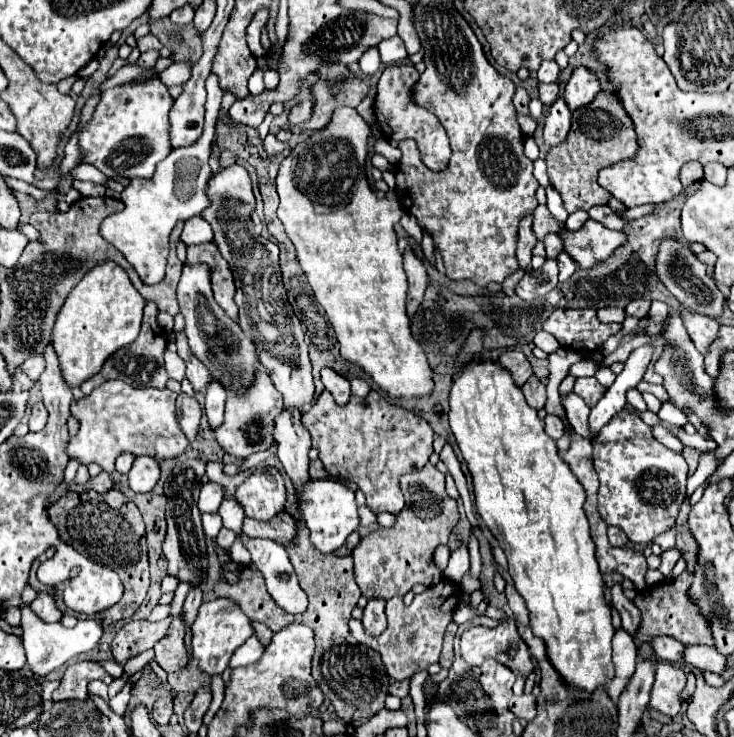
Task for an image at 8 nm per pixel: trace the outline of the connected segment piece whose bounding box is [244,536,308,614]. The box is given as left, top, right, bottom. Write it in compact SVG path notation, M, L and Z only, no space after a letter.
M246 538L244 544L252 554L252 564L262 572L272 600L290 614L302 614L308 606L308 596L302 590L294 566L290 564L284 546L266 538Z

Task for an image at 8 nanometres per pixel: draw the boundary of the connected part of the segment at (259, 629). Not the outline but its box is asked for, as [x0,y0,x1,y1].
[252,622,272,646]

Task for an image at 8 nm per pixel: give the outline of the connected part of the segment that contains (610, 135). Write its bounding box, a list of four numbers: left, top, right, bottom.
[546,92,636,212]

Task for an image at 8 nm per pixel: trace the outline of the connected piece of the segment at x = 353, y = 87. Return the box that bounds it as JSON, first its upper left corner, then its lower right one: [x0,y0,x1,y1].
[302,64,368,130]

